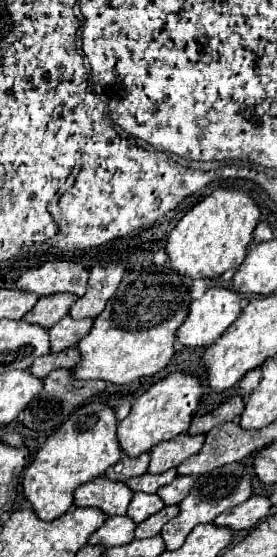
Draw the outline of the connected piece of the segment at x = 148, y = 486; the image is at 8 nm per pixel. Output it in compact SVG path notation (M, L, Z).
M170 469L166 473L160 475L140 475L140 477L132 477L126 481L126 485L136 493L136 491L144 491L144 493L156 493L162 485L168 485L170 481L174 481L176 477L176 469Z

